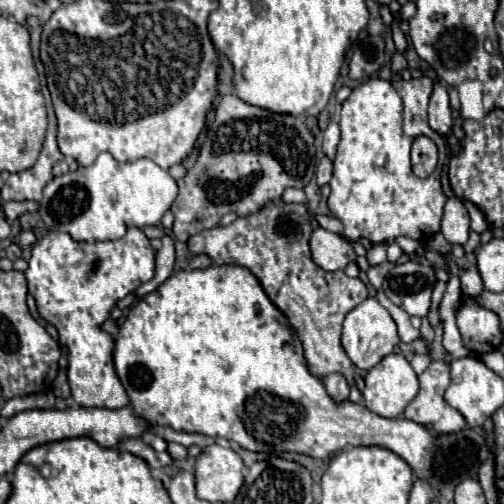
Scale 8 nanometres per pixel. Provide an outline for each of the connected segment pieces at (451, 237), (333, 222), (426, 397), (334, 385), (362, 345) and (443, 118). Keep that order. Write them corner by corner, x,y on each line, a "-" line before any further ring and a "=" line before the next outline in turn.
456,196
446,200
444,218
442,218
442,234
450,244
466,244
470,232
470,216
464,208
464,202
=
317,215
316,220
324,229
342,235
343,226
337,218
333,216
=
432,360
418,378
420,392
410,406
406,406
406,418
422,424
432,434
460,432
466,426
466,420
444,400
444,390
450,384
450,364
444,360
=
328,374
324,378
324,386
328,390
328,394
336,400
336,402
342,402
348,398
348,392
350,392
350,386
346,382
346,378
342,378
342,374
=
366,298
362,304
358,304
354,310
348,312
348,316
344,320
342,344
356,368
370,370
384,356
388,356
394,350
394,344
398,344
398,342
400,342
400,336
396,330
396,322
392,320
390,312
376,298
=
434,80
434,90
428,104
428,120
430,120
430,128
442,136
446,136
452,130
448,90
440,80

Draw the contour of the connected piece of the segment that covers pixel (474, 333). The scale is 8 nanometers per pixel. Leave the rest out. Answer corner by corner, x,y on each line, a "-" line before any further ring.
474,298
462,300
460,308
456,310
456,322
464,346
472,352
486,354
502,344
498,316
492,310
482,308

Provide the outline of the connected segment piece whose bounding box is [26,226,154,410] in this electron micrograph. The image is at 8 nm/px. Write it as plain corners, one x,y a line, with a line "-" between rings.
136,226
120,240
76,242
70,234
50,230
32,246
26,278
38,314
58,330
58,342
68,350
68,382
72,398
84,408
124,408
130,398
116,376
112,352
114,338
100,326
108,320
118,300
154,276
154,250

